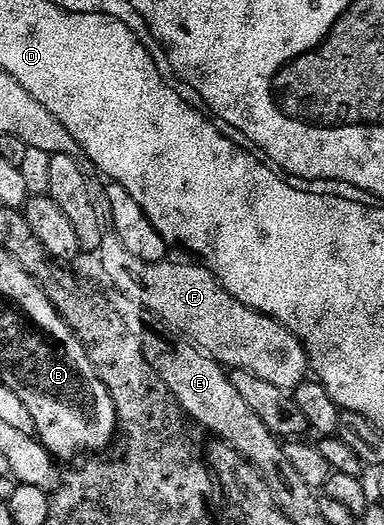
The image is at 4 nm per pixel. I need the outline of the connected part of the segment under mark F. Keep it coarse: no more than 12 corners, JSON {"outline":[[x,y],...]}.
{"outline":[[111,230],[119,295],[232,370],[296,389],[300,339],[199,263],[147,264]]}

